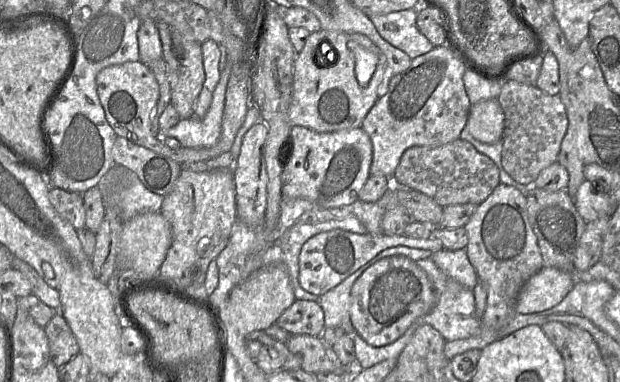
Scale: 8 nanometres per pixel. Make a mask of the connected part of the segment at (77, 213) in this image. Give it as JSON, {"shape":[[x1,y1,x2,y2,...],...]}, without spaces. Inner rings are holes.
{"shape":[[50,188,49,199,56,212,76,229,86,227,82,194,60,188]]}

